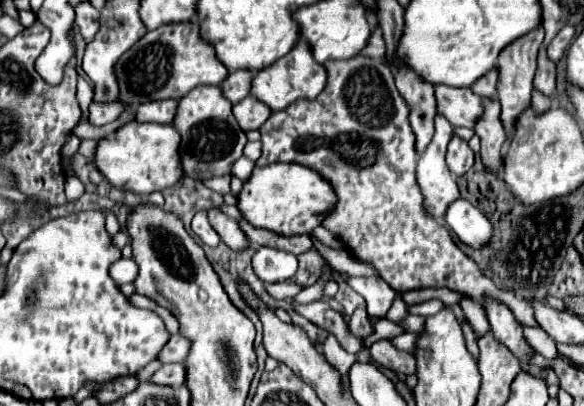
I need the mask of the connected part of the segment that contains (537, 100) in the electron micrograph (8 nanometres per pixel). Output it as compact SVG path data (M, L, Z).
M538 90L532 91L531 105L537 114L546 112L551 107L551 99Z

